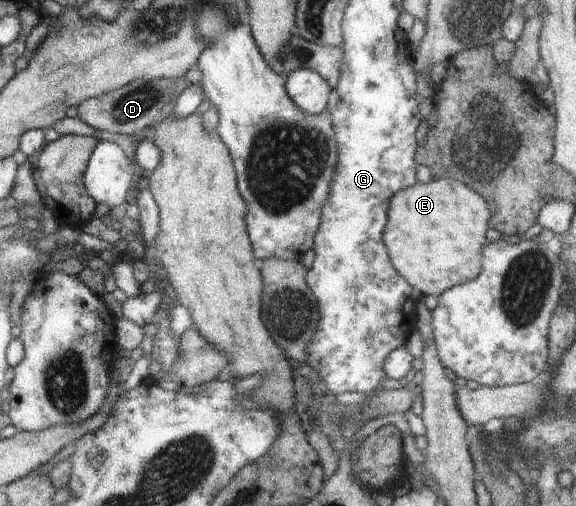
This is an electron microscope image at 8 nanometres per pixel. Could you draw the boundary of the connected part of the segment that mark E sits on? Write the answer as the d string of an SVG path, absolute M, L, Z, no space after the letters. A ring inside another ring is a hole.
M442 176L429 183L417 183L398 191L389 202L383 241L397 273L425 296L438 296L457 284L473 281L482 270L482 250L488 243L485 233L490 228L491 210L482 195L461 183Z

